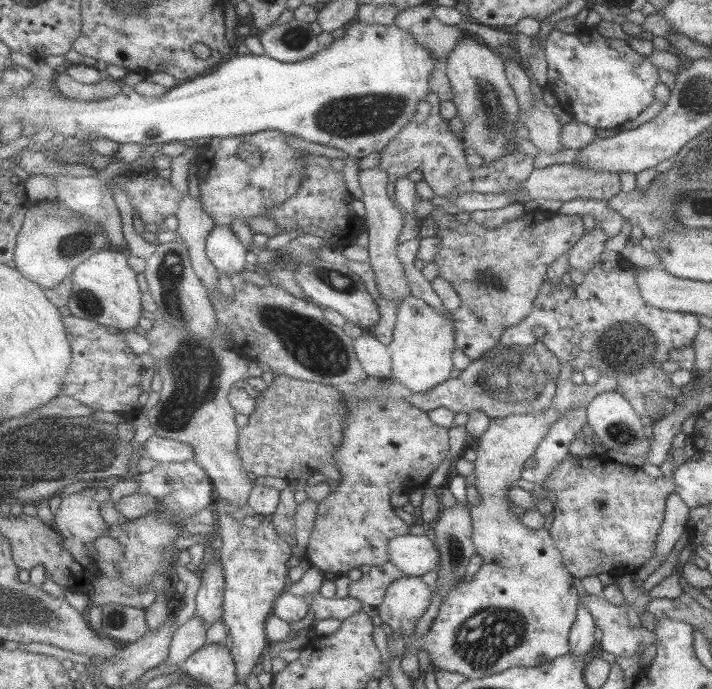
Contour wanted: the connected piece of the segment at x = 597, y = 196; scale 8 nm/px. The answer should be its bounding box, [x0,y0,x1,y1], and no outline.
[511,163,620,202]

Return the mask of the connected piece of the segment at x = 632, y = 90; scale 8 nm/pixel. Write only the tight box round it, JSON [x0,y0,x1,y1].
[545,29,659,128]

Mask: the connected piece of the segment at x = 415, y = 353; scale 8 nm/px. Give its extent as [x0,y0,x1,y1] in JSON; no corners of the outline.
[389,295,457,392]

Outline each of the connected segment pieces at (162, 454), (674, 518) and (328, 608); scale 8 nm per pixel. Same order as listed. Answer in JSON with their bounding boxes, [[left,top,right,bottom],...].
[[145,434,197,463],[655,502,690,563],[313,591,364,622]]

